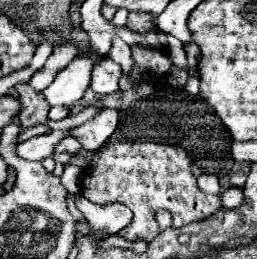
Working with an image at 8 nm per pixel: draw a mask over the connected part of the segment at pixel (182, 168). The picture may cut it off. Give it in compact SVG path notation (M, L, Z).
M110 143L104 149L96 151L90 167L84 171L82 179L82 195L90 199L96 205L108 205L108 203L122 203L132 211L132 221L126 225L118 237L126 241L152 241L158 235L158 211L168 211L172 215L172 225L182 227L192 221L202 221L214 215L222 209L218 195L202 193L196 185L196 177L190 171L190 157L180 145L166 145L166 143Z

